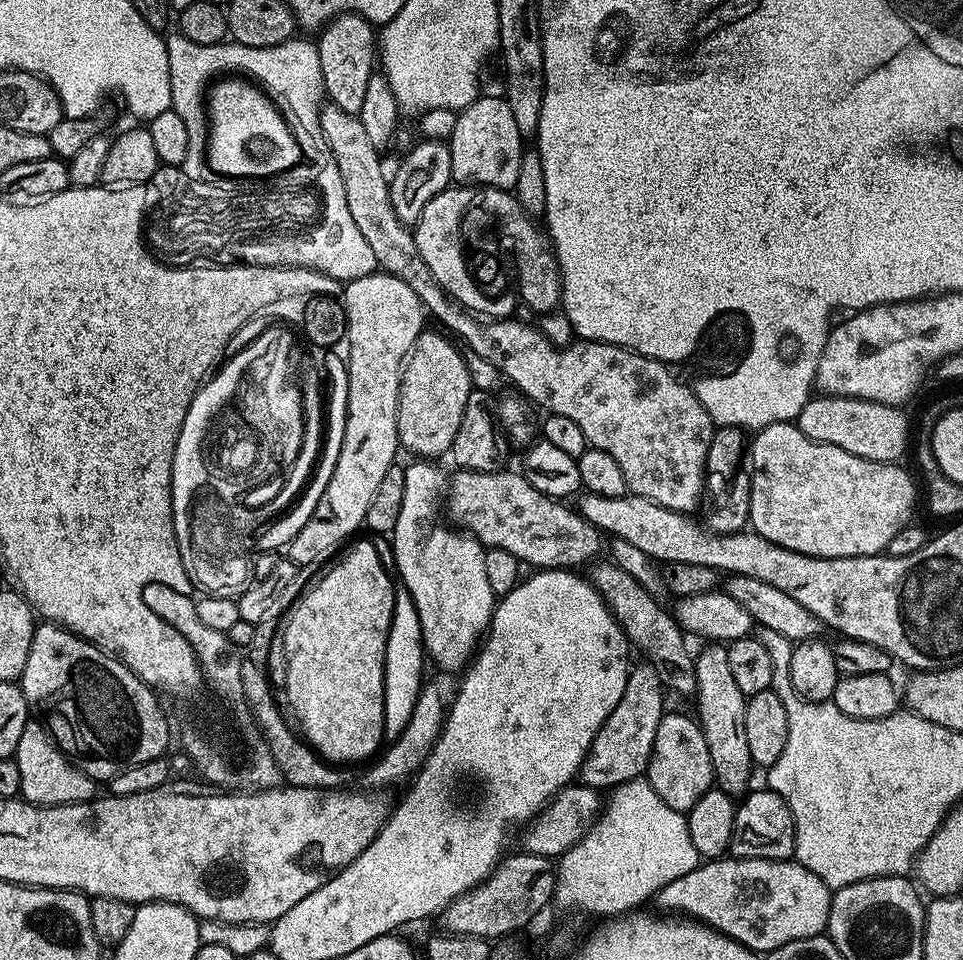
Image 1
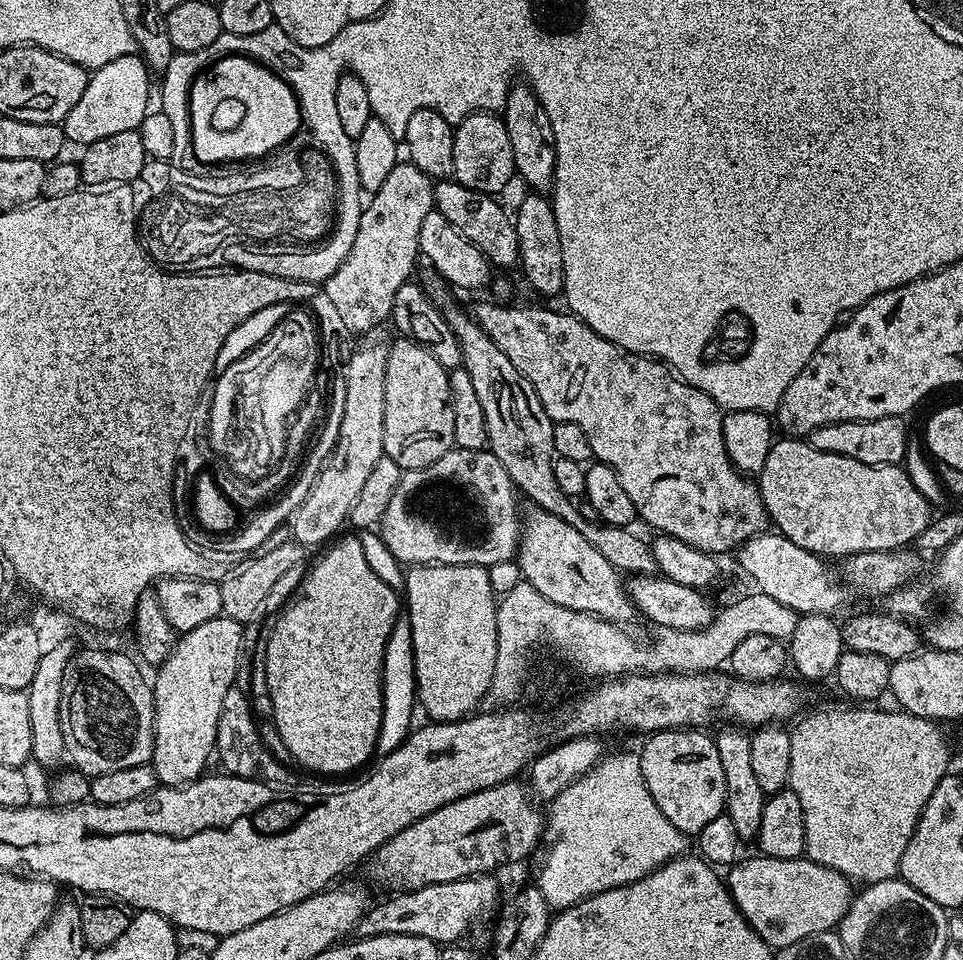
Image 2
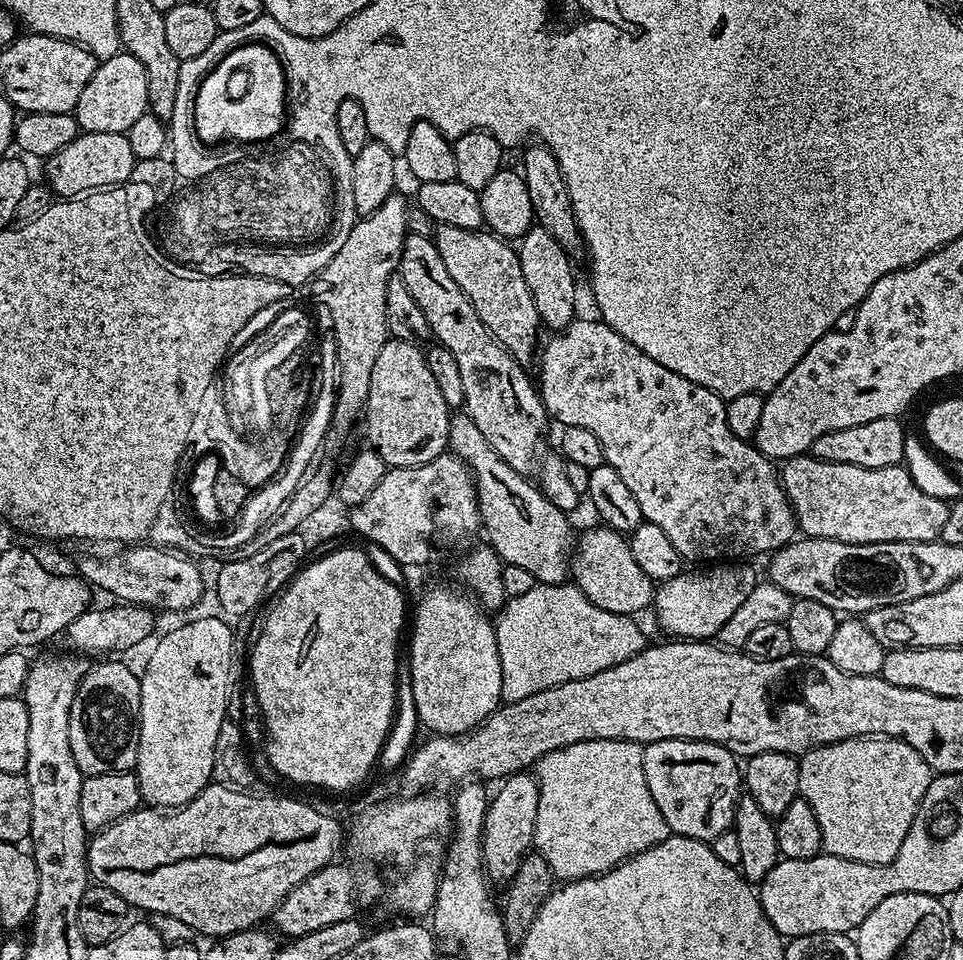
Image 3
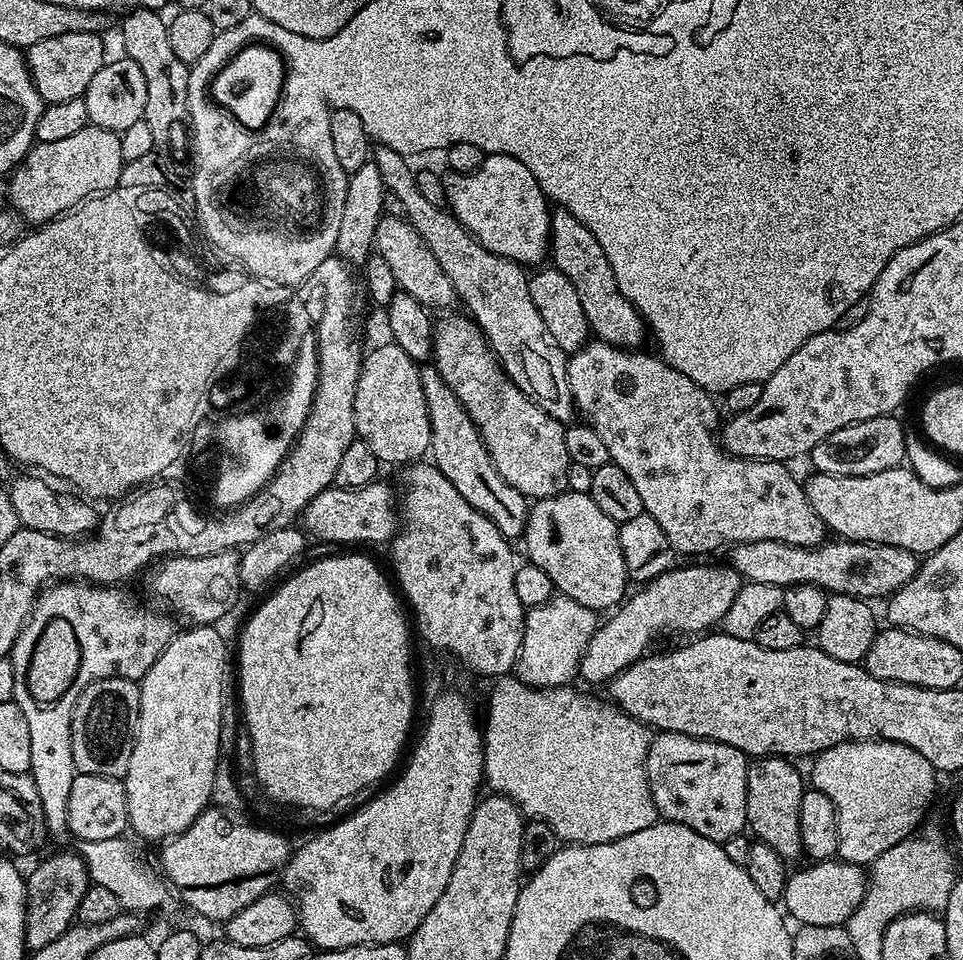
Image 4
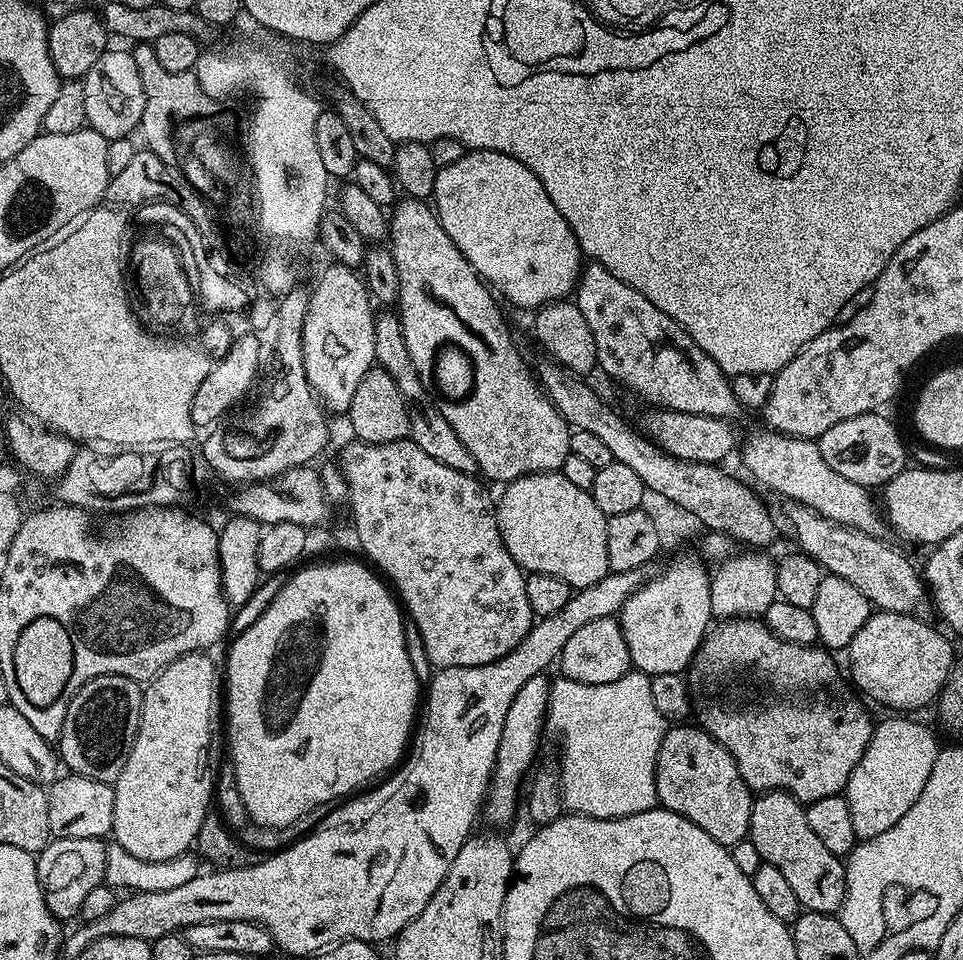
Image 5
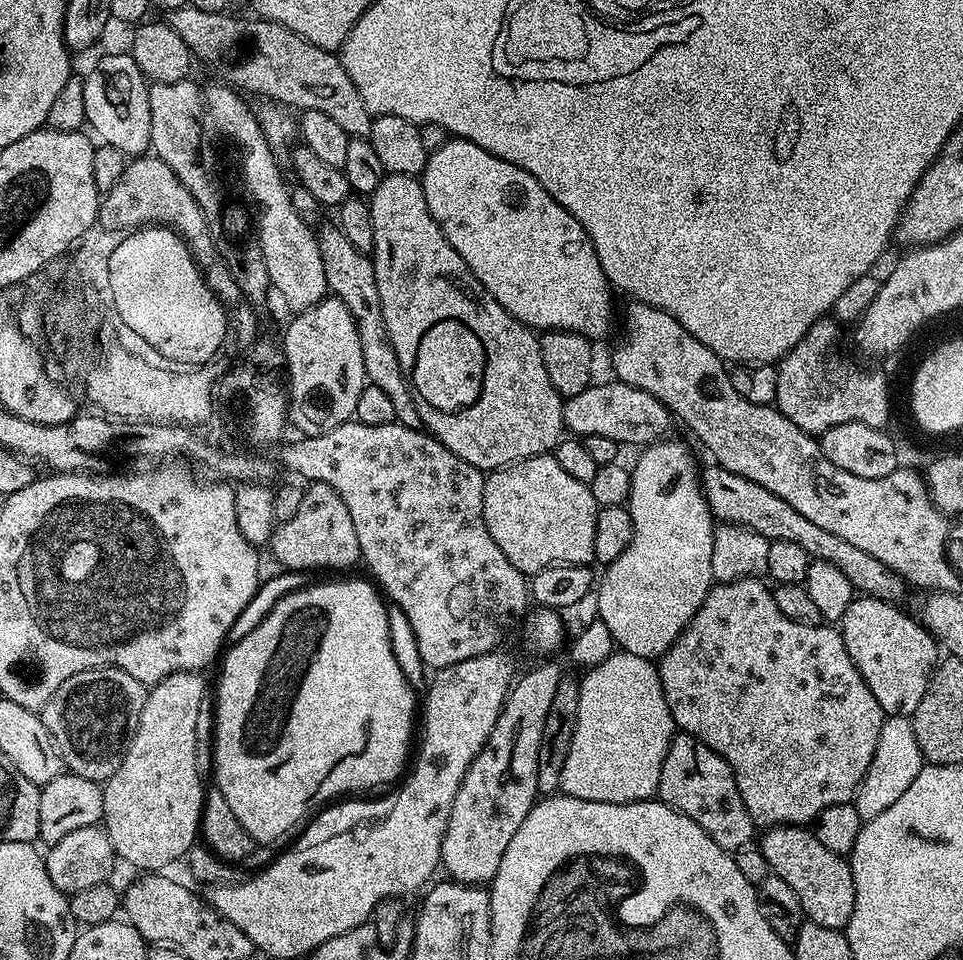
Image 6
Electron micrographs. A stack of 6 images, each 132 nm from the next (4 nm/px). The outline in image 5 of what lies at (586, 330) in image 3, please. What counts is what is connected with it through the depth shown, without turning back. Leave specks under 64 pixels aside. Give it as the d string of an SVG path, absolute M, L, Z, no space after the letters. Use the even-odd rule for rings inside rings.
M789 503L787 507L784 520L796 539L795 547L814 558L827 575L846 578L846 582L866 594L873 609L917 616L919 620L928 620L933 615L932 598L921 569L917 565L915 568L894 545L887 544L880 536L871 536L862 530L836 524L830 518L822 518L822 514L801 504Z

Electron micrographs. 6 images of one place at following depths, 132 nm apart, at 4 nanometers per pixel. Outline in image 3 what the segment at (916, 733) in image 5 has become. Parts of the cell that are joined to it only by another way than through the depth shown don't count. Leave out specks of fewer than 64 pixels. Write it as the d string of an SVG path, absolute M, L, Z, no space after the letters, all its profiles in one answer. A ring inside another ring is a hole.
M866 736L812 748L799 761L800 796L810 802L810 810L818 818L823 851L854 862L889 864L934 775L922 754L901 740Z

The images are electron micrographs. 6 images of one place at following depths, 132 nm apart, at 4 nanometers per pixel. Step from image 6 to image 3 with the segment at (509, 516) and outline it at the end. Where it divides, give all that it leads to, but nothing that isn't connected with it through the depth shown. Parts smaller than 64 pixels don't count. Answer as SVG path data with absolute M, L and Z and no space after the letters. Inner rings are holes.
M599 526L588 528L574 544L574 555L570 560L570 580L580 588L582 594L602 610L613 614L635 617L644 607L654 600L654 581L634 562L630 554L628 536L613 528Z

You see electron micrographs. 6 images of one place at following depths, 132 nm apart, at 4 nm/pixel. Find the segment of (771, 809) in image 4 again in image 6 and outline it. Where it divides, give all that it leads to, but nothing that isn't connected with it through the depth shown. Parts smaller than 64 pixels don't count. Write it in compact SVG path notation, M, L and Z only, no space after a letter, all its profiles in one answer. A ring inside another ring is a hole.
M778 824L763 835L758 840L758 847L766 858L771 875L782 878L794 890L805 917L818 926L847 929L850 914L854 914L856 897L851 863L834 854L834 850L826 850L826 846L818 842L815 831L798 824Z

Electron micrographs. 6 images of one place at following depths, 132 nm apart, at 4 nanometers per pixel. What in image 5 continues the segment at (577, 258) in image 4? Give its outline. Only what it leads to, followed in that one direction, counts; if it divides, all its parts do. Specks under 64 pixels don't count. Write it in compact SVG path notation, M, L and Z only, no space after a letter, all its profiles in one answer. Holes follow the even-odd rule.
M588 262L583 265L580 273L580 281L576 284L574 303L578 310L586 317L586 323L590 325L590 334L594 334L594 350L596 351L596 363L599 371L605 372L612 380L618 380L625 384L632 392L637 392L644 400L649 400L649 405L659 406L664 410L674 412L685 412L686 414L702 414L713 416L719 420L731 421L732 416L741 415L742 409L738 398L734 398L731 379L690 338L688 331L670 314L662 314L646 294L638 294L634 286L626 286L622 278L614 278L610 270L595 262Z

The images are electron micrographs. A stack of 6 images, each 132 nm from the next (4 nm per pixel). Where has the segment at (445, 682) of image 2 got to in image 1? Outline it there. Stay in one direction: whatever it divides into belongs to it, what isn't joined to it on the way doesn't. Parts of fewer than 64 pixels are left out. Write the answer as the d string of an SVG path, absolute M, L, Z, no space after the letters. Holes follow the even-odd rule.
M412 462L416 464L407 465L404 468L404 477L406 478L406 494L402 494L402 510L398 514L398 522L394 526L394 530L390 534L392 540L392 556L396 559L396 568L400 571L400 580L406 590L409 591L410 598L413 599L414 606L417 608L418 619L421 623L422 638L424 639L424 650L429 661L432 660L448 674L456 674L459 668L461 670L469 667L470 661L473 659L474 653L477 651L478 645L481 643L482 637L487 633L488 626L492 622L492 614L494 611L494 597L490 590L490 581L486 579L486 558L485 547L479 540L468 534L461 534L459 531L451 532L448 528L439 528L436 525L436 491L441 491L442 480L440 484L440 472L435 468L432 462Z

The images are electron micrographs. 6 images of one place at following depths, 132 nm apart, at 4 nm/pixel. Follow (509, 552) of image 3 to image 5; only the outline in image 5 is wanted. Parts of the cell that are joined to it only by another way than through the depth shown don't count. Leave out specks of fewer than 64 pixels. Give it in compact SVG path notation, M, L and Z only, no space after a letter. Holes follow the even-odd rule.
M380 310L375 313L374 322L374 354L376 364L394 378L398 390L408 401L408 417L410 426L408 436L415 442L430 458L442 462L442 466L454 466L454 470L475 473L477 471L474 458L470 458L470 450L462 446L462 438L454 434L450 422L442 418L438 406L434 406L431 398L426 398L424 383L418 378L418 370L414 370L414 362L410 362L410 350L406 350L406 338L402 338L402 326L399 315L392 310Z

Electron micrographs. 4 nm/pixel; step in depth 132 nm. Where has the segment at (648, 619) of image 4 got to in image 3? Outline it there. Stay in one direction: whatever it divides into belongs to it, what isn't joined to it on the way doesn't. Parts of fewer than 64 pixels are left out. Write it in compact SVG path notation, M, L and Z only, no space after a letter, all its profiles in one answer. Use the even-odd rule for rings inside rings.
M716 562L711 566L696 566L693 572L680 571L674 578L663 581L654 592L656 620L669 632L669 637L685 640L711 641L719 637L726 622L733 618L734 612L746 601L758 583L756 572L748 562Z

